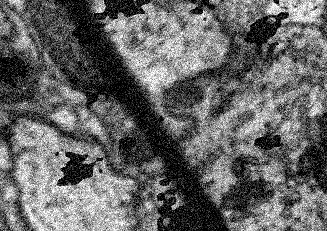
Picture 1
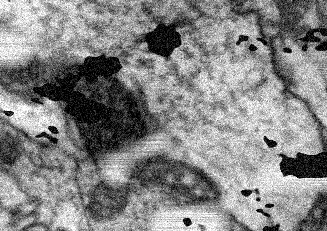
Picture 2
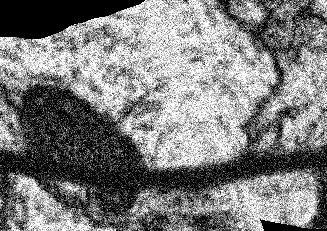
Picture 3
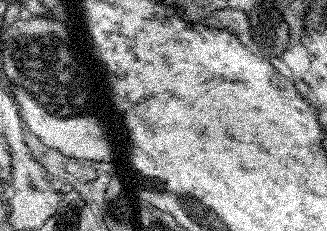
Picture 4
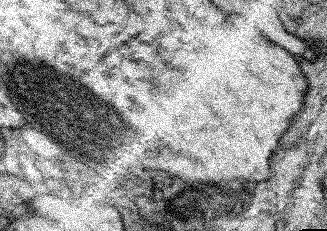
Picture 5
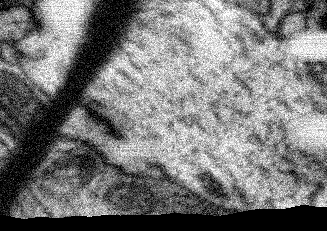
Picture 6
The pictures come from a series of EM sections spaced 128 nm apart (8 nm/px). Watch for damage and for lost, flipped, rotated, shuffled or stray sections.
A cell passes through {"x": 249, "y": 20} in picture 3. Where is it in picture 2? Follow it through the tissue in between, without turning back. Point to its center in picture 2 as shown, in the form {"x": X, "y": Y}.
{"x": 307, "y": 81}

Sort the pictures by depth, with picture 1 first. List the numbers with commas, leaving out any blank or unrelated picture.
1, 3, 5, 2, 4, 6

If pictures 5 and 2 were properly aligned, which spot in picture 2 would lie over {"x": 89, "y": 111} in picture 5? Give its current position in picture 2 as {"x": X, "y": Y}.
{"x": 111, "y": 95}

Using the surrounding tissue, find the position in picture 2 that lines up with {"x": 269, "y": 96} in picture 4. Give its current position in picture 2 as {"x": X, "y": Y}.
{"x": 276, "y": 96}

